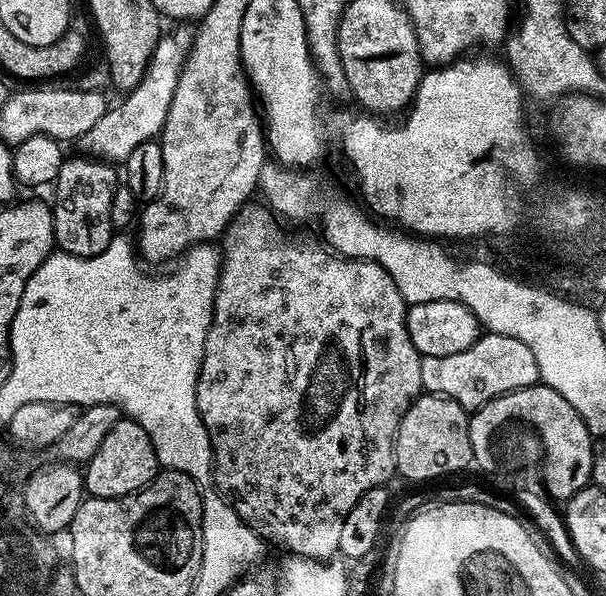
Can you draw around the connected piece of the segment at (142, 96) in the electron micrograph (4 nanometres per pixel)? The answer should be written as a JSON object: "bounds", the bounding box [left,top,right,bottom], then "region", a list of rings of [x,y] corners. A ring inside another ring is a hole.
{"bounds":[78,27,193,163],"region":[[[176,27],[173,33],[165,32],[149,61],[148,70],[140,83],[123,99],[121,105],[113,104],[107,113],[78,139],[83,152],[87,156],[109,163],[127,161],[130,151],[140,147],[142,143],[159,138],[165,128],[166,115],[170,111],[170,103],[174,99],[174,91],[178,87],[180,73],[192,50],[193,30],[188,27]]]}

